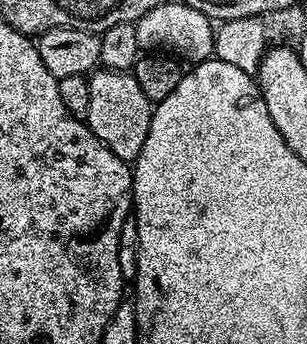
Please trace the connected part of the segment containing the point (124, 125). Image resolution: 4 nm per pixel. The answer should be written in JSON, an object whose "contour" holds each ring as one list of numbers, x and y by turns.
{"contour":[[95,70,89,78,90,111,86,123,95,137,123,161,135,162,145,145,152,122,152,102,140,88,136,77,123,70]]}

